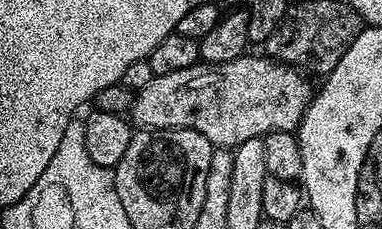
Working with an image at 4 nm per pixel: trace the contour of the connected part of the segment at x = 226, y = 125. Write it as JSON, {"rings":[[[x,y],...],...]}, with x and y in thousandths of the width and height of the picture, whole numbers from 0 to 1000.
{"rings":[[[644,236],[581,279],[518,271],[490,306],[458,306],[458,323],[403,332],[377,393],[356,406],[343,524],[369,568],[497,559],[531,585],[531,603],[542,603],[563,638],[589,655],[620,655],[631,633],[649,629],[652,611],[691,603],[704,576],[775,581],[798,485],[809,472],[809,445],[825,415],[822,389],[809,389],[798,349],[806,349],[801,319],[691,236]]]}

